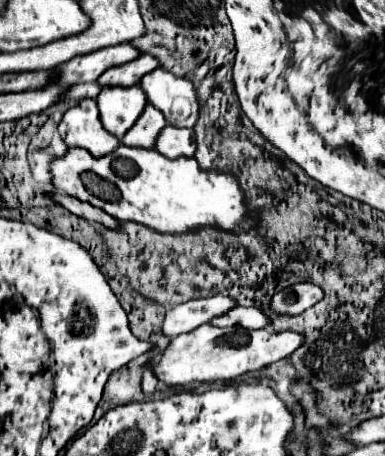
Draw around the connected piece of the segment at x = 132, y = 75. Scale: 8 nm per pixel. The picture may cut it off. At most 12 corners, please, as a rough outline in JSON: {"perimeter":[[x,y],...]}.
{"perimeter":[[144,53],[130,63],[108,69],[100,85],[138,85],[138,77],[160,67]]}

